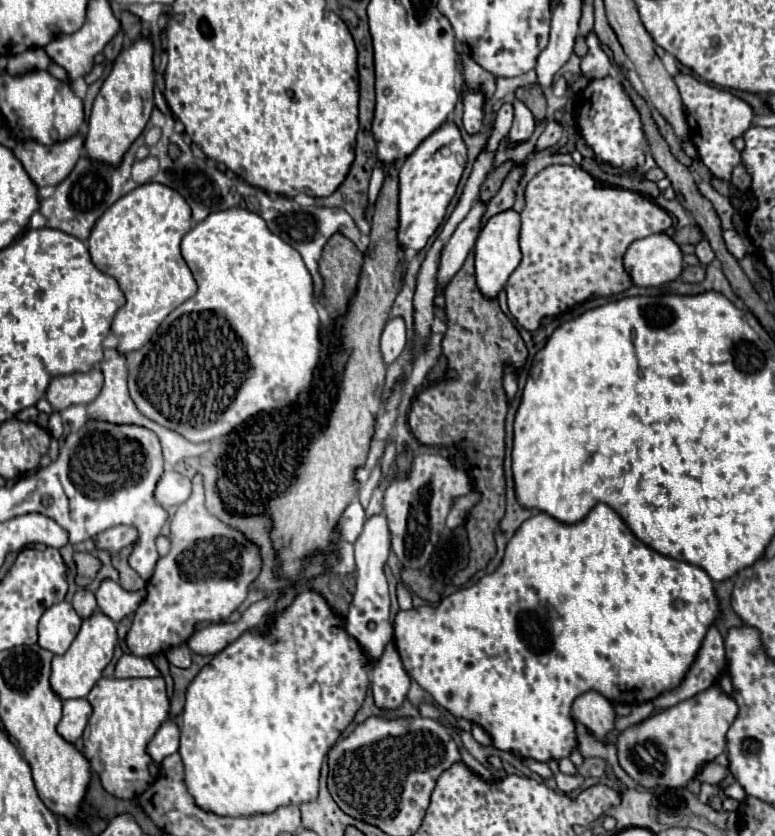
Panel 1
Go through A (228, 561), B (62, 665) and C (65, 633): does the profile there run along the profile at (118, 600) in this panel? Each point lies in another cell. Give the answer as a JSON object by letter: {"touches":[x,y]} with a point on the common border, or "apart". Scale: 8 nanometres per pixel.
{"A":{"touches":[140,602]},"B":{"touches":[106,615]},"C":"apart"}

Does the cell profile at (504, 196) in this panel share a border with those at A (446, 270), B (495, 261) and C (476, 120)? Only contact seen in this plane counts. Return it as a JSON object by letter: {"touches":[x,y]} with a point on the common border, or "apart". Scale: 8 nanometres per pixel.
{"A":{"touches":[482,216]},"B":{"touches":[494,215]},"C":"apart"}

